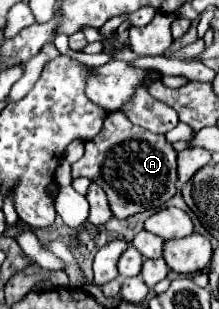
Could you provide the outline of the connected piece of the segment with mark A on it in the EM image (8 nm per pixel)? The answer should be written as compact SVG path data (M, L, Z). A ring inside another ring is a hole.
M113 112L105 118L103 130L93 140L85 142L85 154L71 166L71 174L73 178L85 176L99 184L109 198L113 216L123 220L137 212L159 208L169 198L173 198L177 182L175 158L175 150L165 140L165 136L131 124L123 112Z

